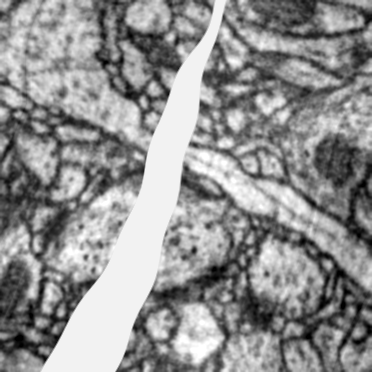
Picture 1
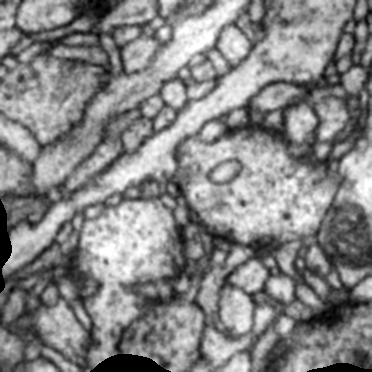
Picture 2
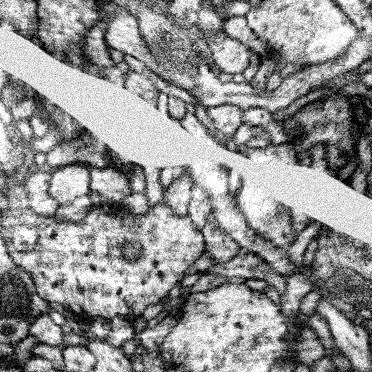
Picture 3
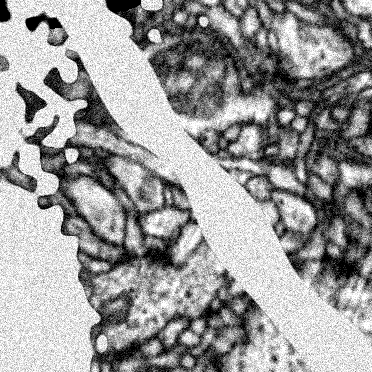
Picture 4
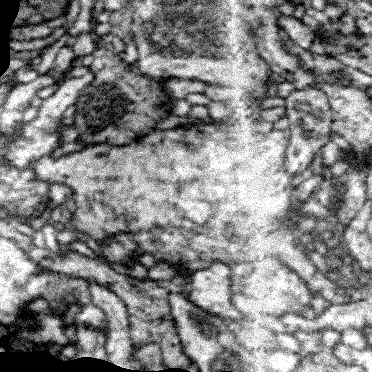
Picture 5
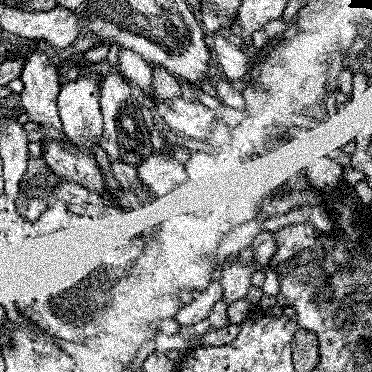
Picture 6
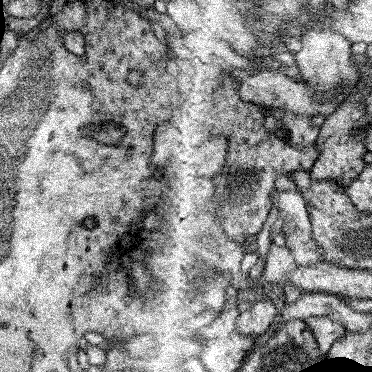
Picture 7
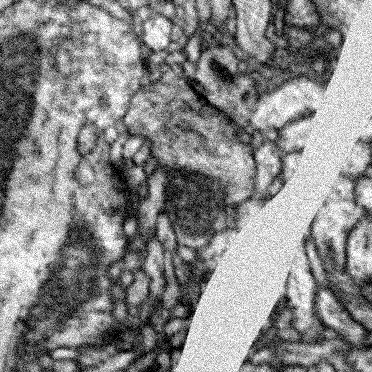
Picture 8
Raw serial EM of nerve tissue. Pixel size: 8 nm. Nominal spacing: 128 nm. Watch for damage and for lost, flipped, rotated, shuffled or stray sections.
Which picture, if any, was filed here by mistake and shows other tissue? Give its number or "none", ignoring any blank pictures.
5

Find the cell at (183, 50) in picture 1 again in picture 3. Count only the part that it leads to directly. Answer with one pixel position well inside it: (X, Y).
(209, 23)

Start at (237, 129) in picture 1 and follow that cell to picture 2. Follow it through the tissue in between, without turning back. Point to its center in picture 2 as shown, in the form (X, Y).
(174, 93)

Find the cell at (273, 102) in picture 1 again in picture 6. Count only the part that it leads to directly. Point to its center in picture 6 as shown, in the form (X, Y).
(193, 121)

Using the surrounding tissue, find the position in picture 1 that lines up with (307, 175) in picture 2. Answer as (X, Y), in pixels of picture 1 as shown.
(65, 225)

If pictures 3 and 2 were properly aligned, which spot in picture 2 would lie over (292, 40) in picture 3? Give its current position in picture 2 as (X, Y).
(89, 0)

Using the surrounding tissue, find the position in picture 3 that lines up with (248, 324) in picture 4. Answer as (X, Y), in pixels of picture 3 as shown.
(204, 303)

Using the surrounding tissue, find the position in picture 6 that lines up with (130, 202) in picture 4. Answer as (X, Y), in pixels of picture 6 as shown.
(107, 122)

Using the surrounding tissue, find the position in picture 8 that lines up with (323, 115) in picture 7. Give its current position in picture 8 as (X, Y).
(285, 122)

